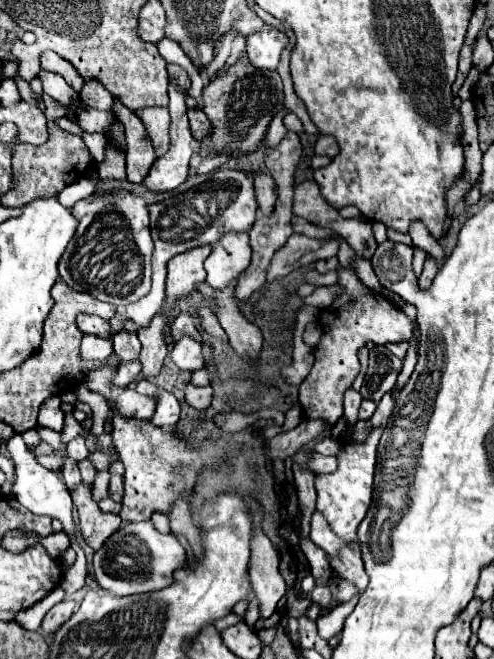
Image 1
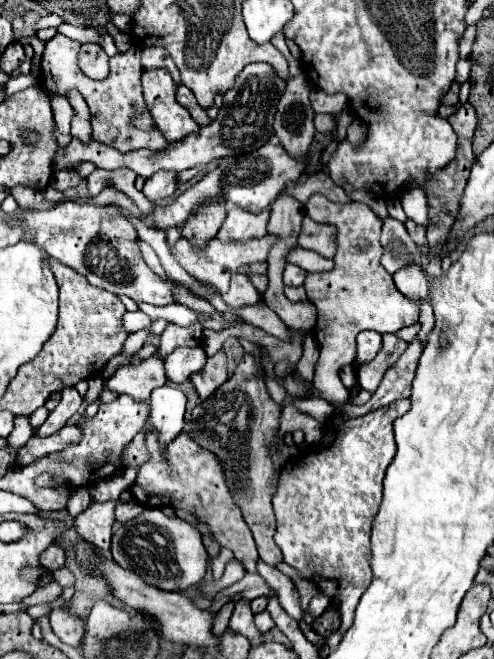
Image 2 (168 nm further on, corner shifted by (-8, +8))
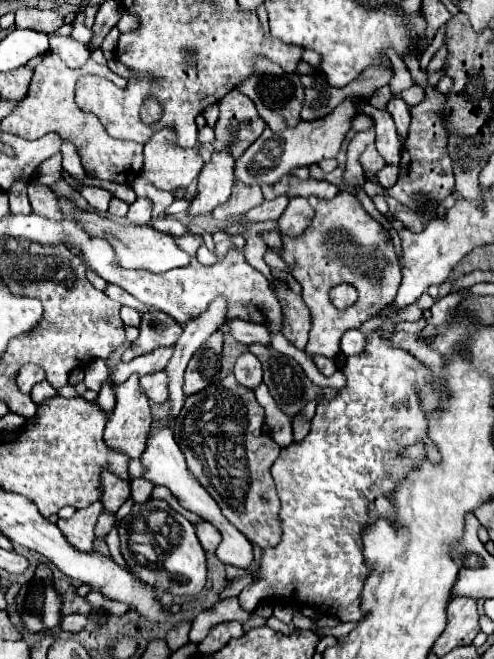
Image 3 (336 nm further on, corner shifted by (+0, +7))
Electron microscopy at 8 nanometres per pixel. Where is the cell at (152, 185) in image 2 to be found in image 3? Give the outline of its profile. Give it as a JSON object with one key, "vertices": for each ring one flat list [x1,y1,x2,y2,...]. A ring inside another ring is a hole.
{"vertices":[[137,197,135,203,131,203,131,209,127,213,127,219,135,225,147,225,151,219,151,211,153,211,153,203,147,197]]}

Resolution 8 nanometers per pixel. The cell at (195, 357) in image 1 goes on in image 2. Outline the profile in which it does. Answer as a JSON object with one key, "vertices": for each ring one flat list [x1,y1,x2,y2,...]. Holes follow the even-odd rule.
{"vertices":[[201,346,197,348,179,348,165,358,165,376,173,384,181,384,189,380,193,372,199,372,205,366,207,354]]}

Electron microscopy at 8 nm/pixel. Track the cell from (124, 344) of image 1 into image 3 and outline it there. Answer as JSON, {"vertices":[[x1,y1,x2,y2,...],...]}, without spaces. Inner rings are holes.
{"vertices":[[121,307,121,319,125,325,131,325,131,327,137,327,141,323,141,315,131,307]]}

